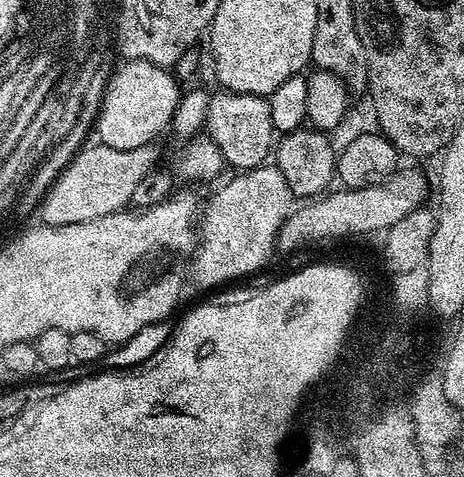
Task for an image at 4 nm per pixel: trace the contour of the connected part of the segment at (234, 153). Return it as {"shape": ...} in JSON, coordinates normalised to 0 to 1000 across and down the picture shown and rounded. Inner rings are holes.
{"shape":[[[472,195],[448,208],[442,275],[494,350],[517,361],[552,354],[575,338],[591,298],[578,208],[558,197]]]}

